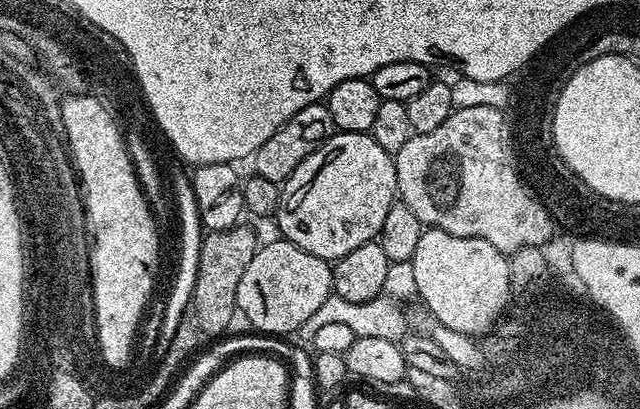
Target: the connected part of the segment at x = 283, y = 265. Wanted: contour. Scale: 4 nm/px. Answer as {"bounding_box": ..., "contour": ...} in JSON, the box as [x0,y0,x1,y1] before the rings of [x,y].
{"bounding_box":[236,241,334,335],"contour":[[[277,241],[257,247],[236,288],[236,310],[254,325],[251,327],[257,333],[293,335],[330,297],[334,289],[334,271],[331,263],[320,256],[312,256],[312,252],[304,252],[304,248],[291,242]]]}

